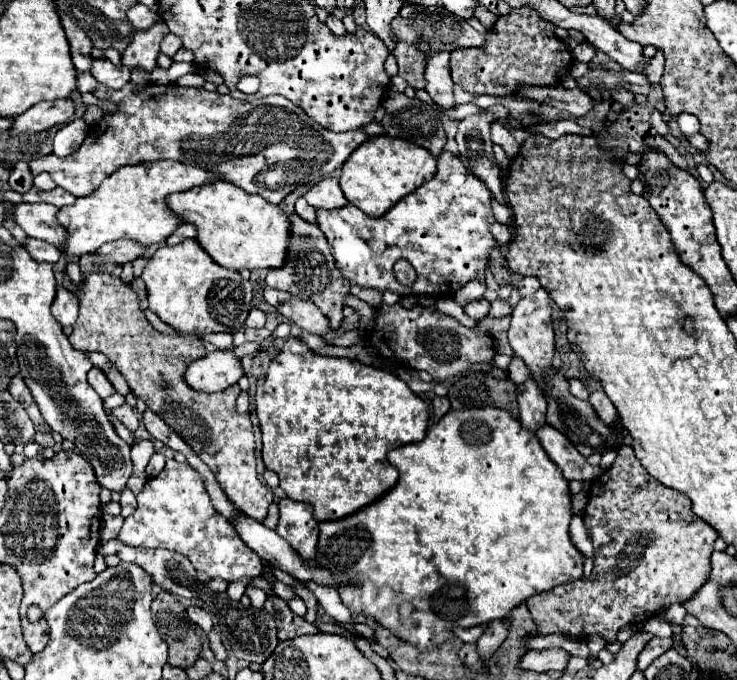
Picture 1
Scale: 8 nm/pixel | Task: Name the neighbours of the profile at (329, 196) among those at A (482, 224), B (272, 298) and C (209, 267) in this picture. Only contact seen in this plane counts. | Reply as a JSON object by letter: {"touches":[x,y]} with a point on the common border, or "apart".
{"A":{"touches":[331,208]},"B":"apart","C":"apart"}

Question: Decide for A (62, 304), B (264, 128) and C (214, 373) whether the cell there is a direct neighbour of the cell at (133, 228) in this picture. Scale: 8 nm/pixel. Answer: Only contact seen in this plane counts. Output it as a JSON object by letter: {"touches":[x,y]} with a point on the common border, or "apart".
{"A":"apart","B":{"touches":[152,161]},"C":"apart"}

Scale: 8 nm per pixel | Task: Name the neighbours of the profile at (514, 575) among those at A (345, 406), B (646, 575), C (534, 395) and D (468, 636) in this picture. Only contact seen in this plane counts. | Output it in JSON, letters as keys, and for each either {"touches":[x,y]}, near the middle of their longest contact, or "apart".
{"A":{"touches":[390,487]},"B":{"touches":[551,588]},"C":{"touches":[524,427]},"D":{"touches":[469,627]}}

